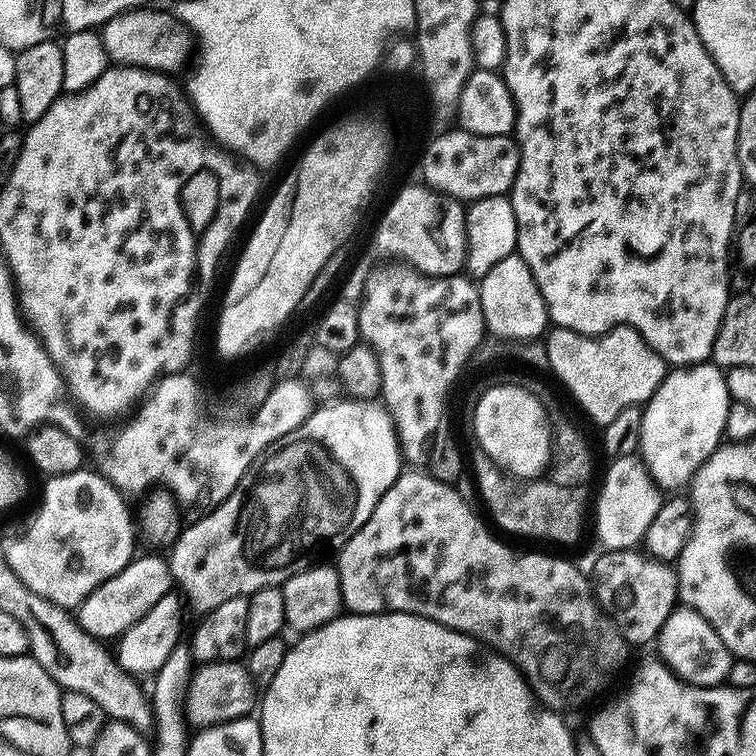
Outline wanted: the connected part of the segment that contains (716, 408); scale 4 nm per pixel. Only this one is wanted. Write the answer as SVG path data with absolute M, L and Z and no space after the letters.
M715 363L680 366L669 371L658 390L643 405L639 455L649 469L682 468L690 476L701 461L720 446L730 397L725 373Z

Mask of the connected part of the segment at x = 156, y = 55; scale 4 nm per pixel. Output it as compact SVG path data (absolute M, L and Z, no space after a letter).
M151 6L120 12L103 25L102 35L109 61L120 66L150 68L165 74L176 74L187 62L192 44L194 48L194 36L188 25L183 24L171 11L159 12Z

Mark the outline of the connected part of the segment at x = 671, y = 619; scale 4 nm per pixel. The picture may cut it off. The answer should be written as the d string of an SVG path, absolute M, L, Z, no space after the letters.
M685 607L684 613L684 636L676 632L680 628L679 615L673 614L666 618L664 627L656 636L654 648L660 651L659 659L662 661L664 668L672 672L672 675L683 680L686 684L694 684L697 688L714 688L723 685L730 674L730 666L734 659L731 652L718 638L718 634L698 614L694 609Z

